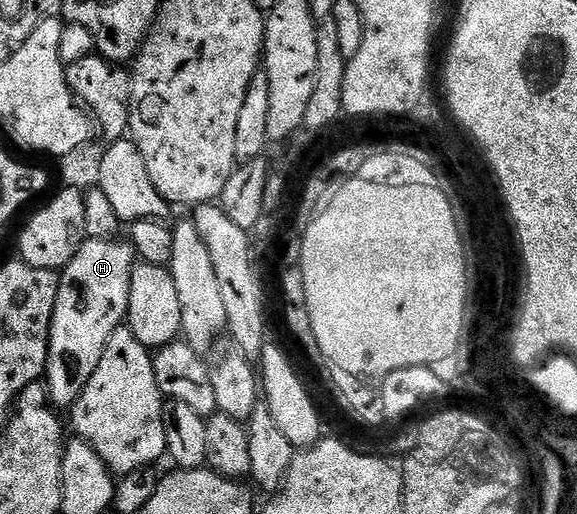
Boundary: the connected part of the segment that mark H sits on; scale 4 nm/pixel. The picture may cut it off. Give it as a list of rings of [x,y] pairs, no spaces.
[[[118,238],[84,239],[73,261],[69,261],[59,275],[57,305],[53,309],[45,376],[47,394],[56,408],[70,409],[77,401],[77,397],[81,397],[85,385],[89,385],[89,377],[93,377],[97,365],[101,362],[101,353],[105,353],[105,345],[109,337],[113,337],[115,330],[126,320],[129,305],[129,277],[135,268],[137,256],[130,242],[119,242]]]

